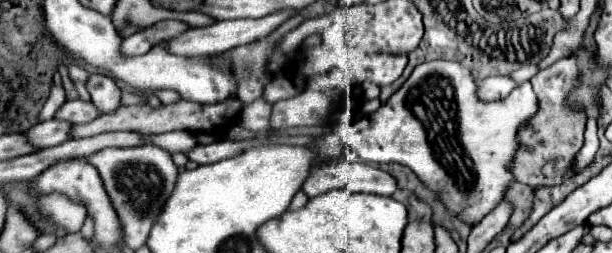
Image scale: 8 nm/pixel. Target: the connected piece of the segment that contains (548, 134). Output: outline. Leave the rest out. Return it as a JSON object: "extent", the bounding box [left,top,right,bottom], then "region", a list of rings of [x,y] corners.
{"extent":[509,58,587,188],"region":[[[575,58],[559,60],[551,68],[537,72],[531,78],[531,84],[533,84],[533,90],[539,100],[539,110],[517,128],[519,148],[513,154],[509,170],[517,182],[523,182],[531,188],[555,186],[571,176],[571,172],[569,172],[571,158],[583,146],[583,132],[585,132],[587,116],[585,116],[585,112],[573,112],[565,104],[569,90],[577,84]]]}

